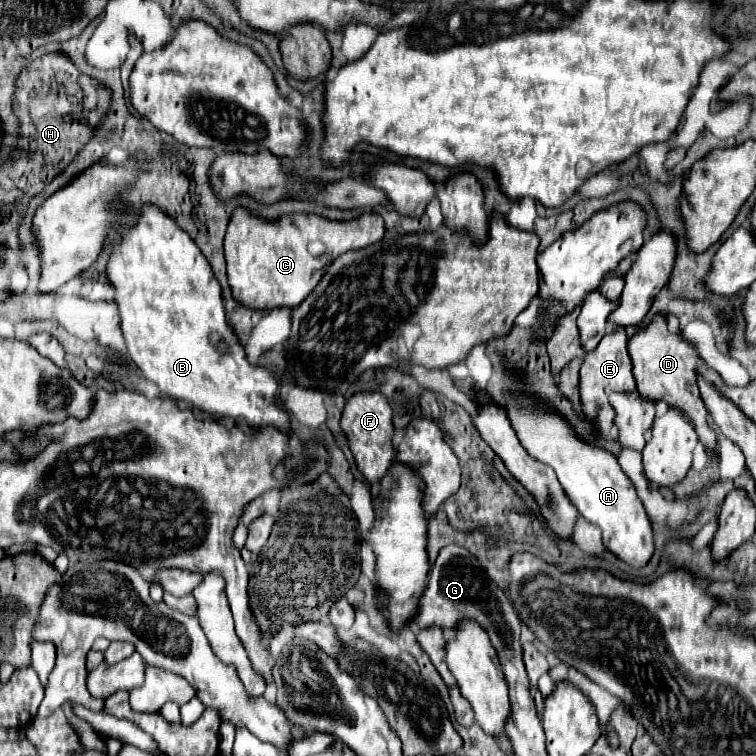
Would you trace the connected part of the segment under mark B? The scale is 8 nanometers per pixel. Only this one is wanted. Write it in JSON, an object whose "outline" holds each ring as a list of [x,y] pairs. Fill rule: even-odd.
{"outline":[[[144,207],[138,223],[122,237],[120,245],[116,245],[106,273],[116,287],[114,299],[120,307],[122,333],[126,339],[128,355],[140,367],[142,375],[160,387],[162,395],[186,401],[188,405],[218,417],[224,417],[226,413],[234,419],[244,419],[254,429],[272,425],[282,433],[292,433],[290,415],[278,407],[276,391],[280,389],[280,383],[266,367],[248,361],[240,337],[224,315],[220,285],[206,257],[192,241],[192,237],[180,229],[166,213],[156,207]]]}

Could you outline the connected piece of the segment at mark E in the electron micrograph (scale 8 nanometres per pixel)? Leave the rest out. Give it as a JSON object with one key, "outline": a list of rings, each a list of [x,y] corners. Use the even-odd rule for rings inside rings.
{"outline":[[[616,327],[614,331],[610,331],[608,335],[602,337],[600,345],[594,351],[586,353],[586,359],[580,369],[580,399],[584,405],[584,415],[596,421],[596,425],[604,437],[610,435],[610,427],[616,417],[614,407],[608,401],[610,393],[636,389],[634,375],[632,375],[632,361],[626,351],[626,343],[628,343],[628,337],[626,337],[624,327]]]}

